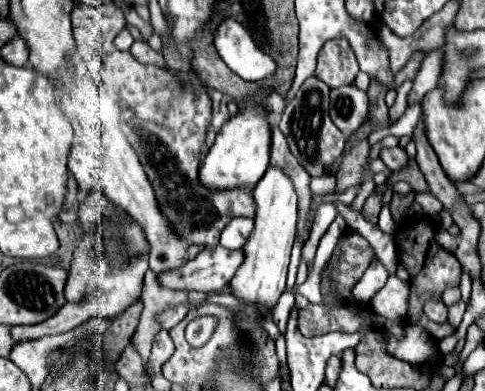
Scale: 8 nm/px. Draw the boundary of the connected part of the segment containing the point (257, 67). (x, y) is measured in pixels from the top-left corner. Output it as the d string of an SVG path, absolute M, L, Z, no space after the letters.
M224 18L214 34L214 45L228 68L244 80L264 80L276 70L276 62L258 46L248 30L234 18Z

